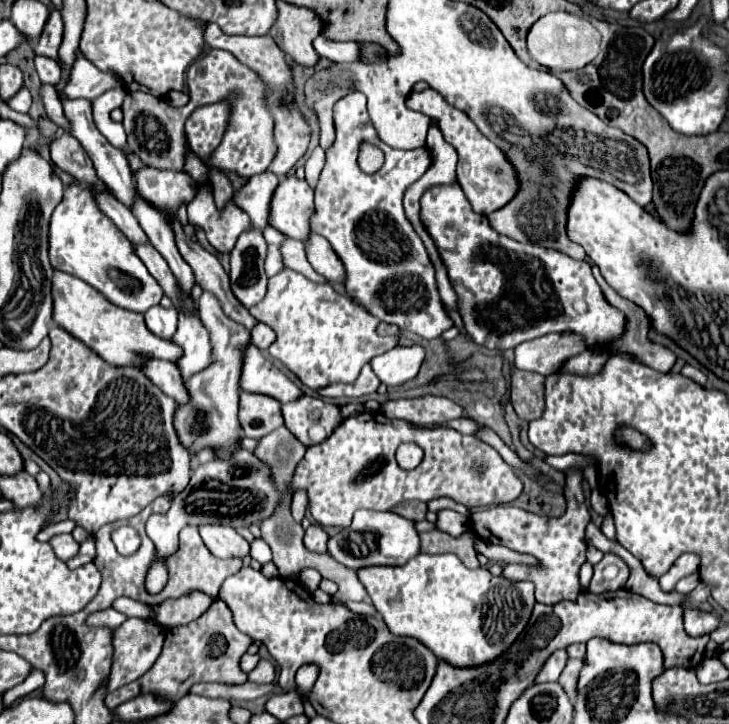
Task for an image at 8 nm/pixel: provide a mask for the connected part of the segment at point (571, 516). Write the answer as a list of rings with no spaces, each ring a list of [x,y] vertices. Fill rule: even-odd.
[[[571,469],[567,473],[567,487],[564,488],[567,507],[561,517],[543,517],[513,505],[497,505],[497,507],[471,513],[471,529],[479,539],[485,539],[485,529],[487,529],[489,535],[493,535],[501,545],[519,553],[531,553],[540,561],[540,568],[527,568],[519,566],[525,564],[516,563],[505,565],[503,577],[511,581],[535,583],[535,599],[545,605],[555,605],[563,599],[575,599],[579,595],[579,567],[583,565],[583,561],[586,561],[585,527],[589,523],[589,509],[583,503],[581,481],[583,481],[581,471]],[[545,519],[549,519],[547,525]],[[563,527],[567,529],[565,535],[561,531]],[[526,570],[529,570],[529,573]]]

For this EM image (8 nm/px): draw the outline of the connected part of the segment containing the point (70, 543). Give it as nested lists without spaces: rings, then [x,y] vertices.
[[[57,535],[49,539],[49,543],[61,561],[69,561],[79,553],[79,543],[71,535]]]

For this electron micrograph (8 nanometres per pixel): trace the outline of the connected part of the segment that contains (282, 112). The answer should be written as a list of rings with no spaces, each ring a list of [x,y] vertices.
[[[207,23],[203,27],[203,37],[205,43],[213,49],[227,49],[231,51],[243,65],[251,67],[259,79],[265,83],[265,103],[267,109],[273,115],[275,127],[273,127],[273,139],[275,139],[275,147],[277,153],[269,165],[269,171],[275,173],[277,177],[287,175],[295,163],[307,153],[309,147],[309,139],[311,139],[311,125],[307,121],[307,117],[301,113],[301,109],[295,103],[295,83],[293,83],[293,69],[285,59],[285,53],[275,47],[271,37],[245,37],[245,35],[225,35],[215,23]]]

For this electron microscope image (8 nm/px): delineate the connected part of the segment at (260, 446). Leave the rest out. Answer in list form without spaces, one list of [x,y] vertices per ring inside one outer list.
[[[279,427],[273,433],[259,439],[255,447],[255,455],[271,467],[277,485],[285,489],[289,487],[291,475],[297,463],[301,461],[301,457],[305,455],[305,449],[307,447],[303,447],[299,439],[295,439],[291,431],[287,431],[287,427]]]

